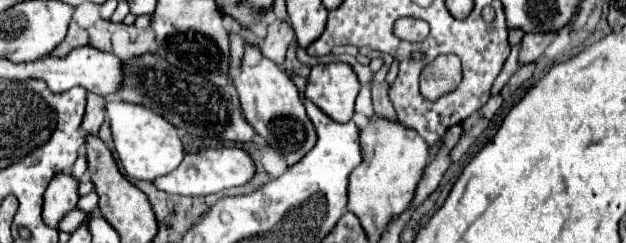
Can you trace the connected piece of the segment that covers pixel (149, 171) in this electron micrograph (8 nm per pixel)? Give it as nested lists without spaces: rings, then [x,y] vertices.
[[[108,101],[106,103],[108,119],[110,119],[110,129],[112,129],[112,139],[114,147],[118,153],[118,159],[126,171],[126,175],[134,179],[146,179],[152,181],[158,175],[166,175],[174,171],[182,157],[184,157],[184,147],[182,141],[166,119],[158,117],[150,109],[134,103],[124,103],[124,101]]]

